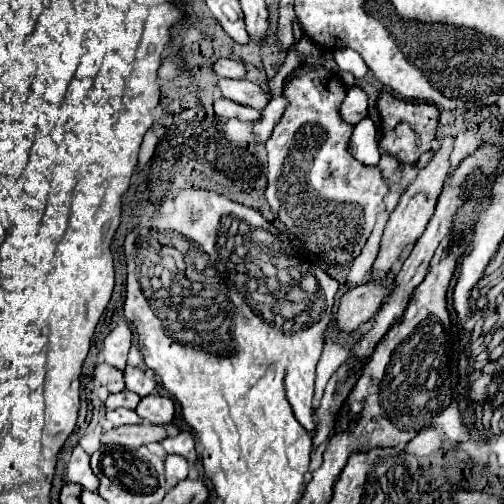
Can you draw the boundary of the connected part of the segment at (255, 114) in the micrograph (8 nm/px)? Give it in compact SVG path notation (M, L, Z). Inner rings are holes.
M227 98L215 100L213 108L215 108L215 114L223 116L223 118L237 118L237 120L243 120L243 122L255 122L255 120L261 118L259 110L243 106L243 104L237 104L237 102L227 100Z

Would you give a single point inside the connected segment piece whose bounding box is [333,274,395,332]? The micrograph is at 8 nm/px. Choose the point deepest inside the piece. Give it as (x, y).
(359, 304)

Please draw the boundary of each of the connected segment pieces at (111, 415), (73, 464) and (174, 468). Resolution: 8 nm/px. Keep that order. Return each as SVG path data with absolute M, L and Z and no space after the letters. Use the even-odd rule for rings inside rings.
M107 410L107 420L113 426L125 426L125 424L141 424L141 418L133 410Z
M79 444L73 448L71 460L67 464L67 482L77 482L87 490L95 490L99 482L89 466L89 454Z
M167 454L165 456L165 478L171 488L175 484L179 484L181 480L185 480L187 478L187 460L181 456Z

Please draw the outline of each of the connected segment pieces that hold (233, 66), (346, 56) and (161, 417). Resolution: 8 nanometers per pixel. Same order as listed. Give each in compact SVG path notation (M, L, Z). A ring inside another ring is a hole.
M219 58L213 68L221 78L237 78L237 80L245 78L245 66L231 58Z
M351 48L335 50L335 52L333 52L333 58L335 58L339 70L353 74L353 78L363 78L363 76L369 72L369 68L367 68L365 62L361 60L361 56L359 56L357 52L353 52Z
M151 394L151 396L145 396L141 398L137 410L135 410L143 420L151 422L151 424L171 424L173 420L173 414L175 414L175 404L171 398L165 398L165 396L157 396L157 394Z

